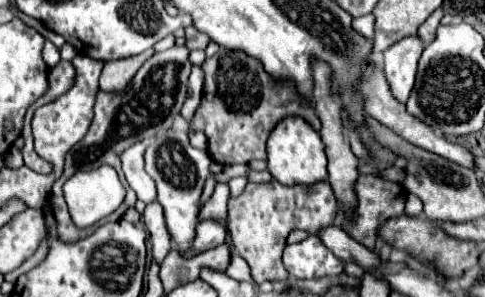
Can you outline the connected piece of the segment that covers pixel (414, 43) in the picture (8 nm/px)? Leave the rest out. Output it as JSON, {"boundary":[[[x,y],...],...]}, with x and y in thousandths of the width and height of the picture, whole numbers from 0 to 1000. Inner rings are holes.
{"boundary":[[[858,118],[837,125],[792,172],[792,253],[812,333],[821,333],[825,347],[841,340],[841,320],[854,293],[858,219],[870,172],[874,145]]]}

